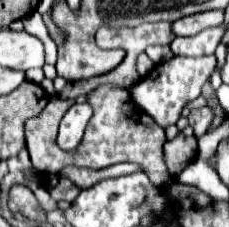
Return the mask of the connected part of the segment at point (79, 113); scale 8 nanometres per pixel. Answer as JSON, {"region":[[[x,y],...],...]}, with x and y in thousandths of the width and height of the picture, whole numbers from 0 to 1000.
{"region":[[[328,454],[275,515],[266,559],[258,559],[258,595],[249,595],[249,639],[284,665],[328,665],[328,648],[345,648],[371,559],[389,542],[389,524],[406,515],[406,471],[389,454]]]}

